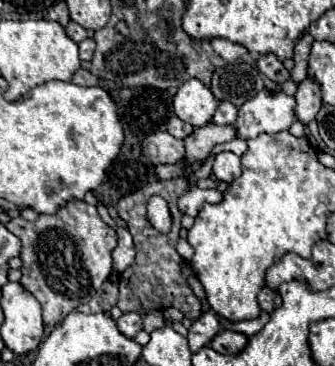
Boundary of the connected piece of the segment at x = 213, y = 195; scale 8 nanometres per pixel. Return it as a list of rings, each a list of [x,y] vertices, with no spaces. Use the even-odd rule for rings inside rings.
[[[190,187],[180,199],[178,199],[178,209],[190,217],[196,217],[200,207],[204,203],[220,203],[222,193],[216,189],[200,189],[200,187]]]

